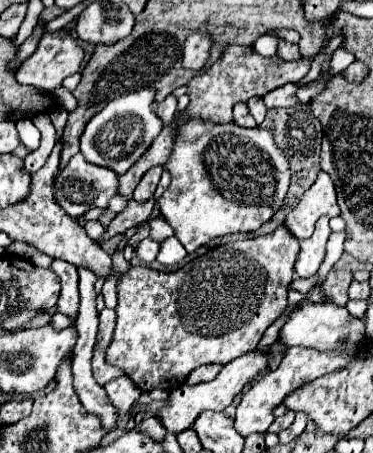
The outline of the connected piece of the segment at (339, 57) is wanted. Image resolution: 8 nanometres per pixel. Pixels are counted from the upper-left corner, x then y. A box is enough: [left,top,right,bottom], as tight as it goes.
[329,48,355,76]

